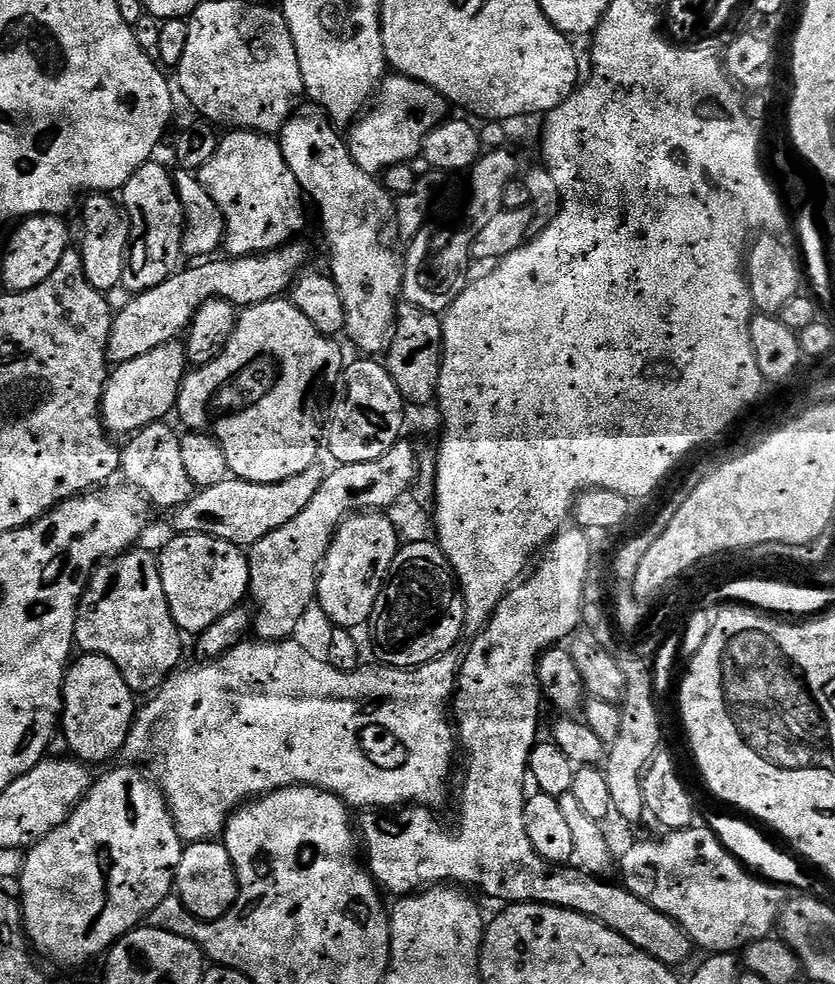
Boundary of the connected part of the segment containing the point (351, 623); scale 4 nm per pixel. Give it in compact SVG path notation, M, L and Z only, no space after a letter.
M369 510L363 514L353 514L347 520L342 521L332 538L332 544L328 547L328 553L324 555L324 562L320 566L320 575L316 581L316 600L318 608L325 612L333 621L335 627L357 630L369 623L372 611L378 602L378 594L391 573L392 566L396 562L398 549L401 542L396 536L394 525L383 511Z

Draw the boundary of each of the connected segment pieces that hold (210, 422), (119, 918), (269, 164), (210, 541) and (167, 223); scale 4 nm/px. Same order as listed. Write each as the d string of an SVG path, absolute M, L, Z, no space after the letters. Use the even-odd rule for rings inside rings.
M277 298L251 304L249 308L243 309L239 313L236 330L228 339L228 343L225 344L220 355L208 364L193 367L185 375L184 384L180 388L180 396L176 399L178 416L180 412L181 418L184 419L185 429L194 432L207 432L209 436L216 438L226 454L228 471L235 479L246 482L262 482L263 484L286 482L286 478L294 478L294 474L302 474L302 470L310 470L310 466L321 459L319 456L320 452L322 456L322 432L320 436L320 424L316 421L316 411L320 408L320 387L331 376L339 377L346 367L344 352L336 343L337 341L333 337L323 336L314 326L314 322L310 322L310 318L306 318L306 314L302 314L302 310L298 310L298 306L292 304L291 299Z
M124 766L128 768L116 768L113 772L108 772L104 777L97 779L92 787L88 789L84 799L77 802L72 813L50 834L46 834L41 840L36 841L31 848L27 849L25 858L25 869L19 877L22 890L22 907L24 910L24 930L28 934L31 947L37 953L49 956L52 960L57 960L60 964L72 968L75 964L84 964L87 960L92 960L95 956L103 957L117 944L127 932L133 932L135 928L141 927L147 921L149 914L166 897L173 895L176 882L176 871L182 862L186 844L181 840L176 823L172 817L172 811L168 809L168 800L164 797L163 787L156 784L143 772L140 766Z
M247 130L227 134L214 150L214 158L198 173L202 186L224 216L223 251L232 258L258 256L293 243L304 228L306 197L282 154L279 139Z
M176 534L173 537L164 553L161 551L158 556L166 602L181 633L199 634L214 626L218 618L245 603L250 592L248 557L241 545L213 536Z
M157 162L143 164L122 189L122 207L132 225L132 242L128 246L128 266L123 270L122 286L129 293L139 294L170 279L178 265L172 256L181 255L184 230L182 202L176 193L173 173Z

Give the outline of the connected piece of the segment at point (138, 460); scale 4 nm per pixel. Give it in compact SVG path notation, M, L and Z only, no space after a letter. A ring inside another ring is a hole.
M161 422L159 424L151 424L135 433L127 441L128 445L123 445L120 453L120 472L125 476L127 483L132 486L138 486L139 491L148 497L153 505L156 504L160 508L168 508L167 510L175 510L181 504L185 504L190 497L194 495L194 485L190 474L186 474L186 466L182 463L182 446L180 445L181 437L176 436L176 432L171 428L171 423Z

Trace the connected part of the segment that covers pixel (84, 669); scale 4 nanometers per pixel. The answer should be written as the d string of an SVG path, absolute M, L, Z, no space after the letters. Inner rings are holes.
M84 654L81 660L73 659L67 672L64 673L64 707L62 709L62 736L68 743L68 748L75 759L85 765L104 764L111 756L119 757L124 751L124 743L130 734L132 724L136 720L138 711L137 697L126 686L126 678L105 656L93 656Z

